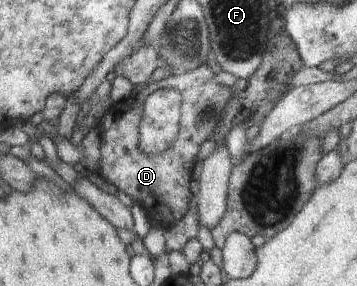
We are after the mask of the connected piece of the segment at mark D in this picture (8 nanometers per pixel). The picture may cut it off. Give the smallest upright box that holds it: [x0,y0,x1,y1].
[97,63,231,226]

